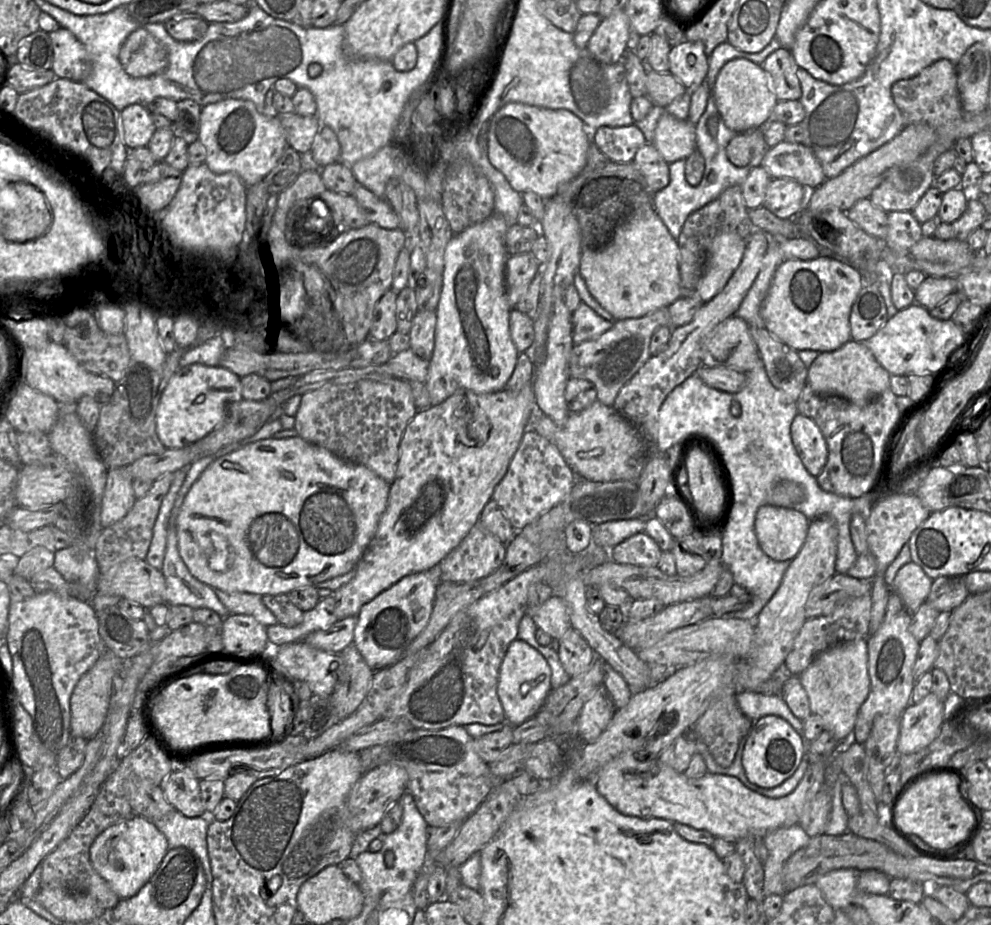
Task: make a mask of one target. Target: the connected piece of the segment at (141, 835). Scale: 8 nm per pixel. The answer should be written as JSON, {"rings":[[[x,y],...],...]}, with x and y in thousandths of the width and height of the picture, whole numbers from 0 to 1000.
{"rings":[[[135,881],[109,894],[95,908],[91,916],[91,930],[120,972],[128,972],[136,969],[151,951],[170,919],[169,906],[156,891],[149,884]]]}

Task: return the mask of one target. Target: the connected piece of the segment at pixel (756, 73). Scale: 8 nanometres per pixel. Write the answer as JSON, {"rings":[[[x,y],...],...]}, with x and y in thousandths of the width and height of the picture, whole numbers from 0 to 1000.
{"rings":[[[751,63],[737,65],[729,72],[717,102],[732,135],[745,144],[769,138],[779,129],[781,116],[785,111],[776,80],[769,70]]]}

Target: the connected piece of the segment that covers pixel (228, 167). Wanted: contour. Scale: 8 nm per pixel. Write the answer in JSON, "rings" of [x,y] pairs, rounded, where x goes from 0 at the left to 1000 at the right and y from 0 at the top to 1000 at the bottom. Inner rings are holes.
{"rings":[[[227,107],[204,115],[200,150],[208,161],[207,176],[218,187],[239,188],[249,202],[265,195],[291,158],[276,121],[262,121],[251,108]]]}

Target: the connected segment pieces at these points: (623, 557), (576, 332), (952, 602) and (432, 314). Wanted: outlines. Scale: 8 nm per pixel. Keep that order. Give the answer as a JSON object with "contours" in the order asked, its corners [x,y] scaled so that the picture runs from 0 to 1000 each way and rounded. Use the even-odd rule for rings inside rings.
{"contours":[[[[651,575],[640,577],[616,595],[617,605],[625,610],[663,612],[668,595]]],[[[587,325],[577,339],[577,348],[579,373],[584,373],[606,363],[615,358],[620,349],[608,345]]],[[[971,623],[948,624],[941,627],[933,650],[948,663],[960,662],[968,656],[979,643]]],[[[422,335],[413,359],[414,376],[424,387],[434,389],[439,375],[440,336]]]]}

